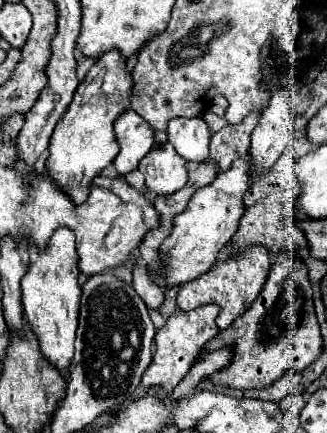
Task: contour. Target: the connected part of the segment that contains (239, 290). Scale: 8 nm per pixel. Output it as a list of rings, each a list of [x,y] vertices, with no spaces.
[[[261,244],[249,246],[241,254],[237,254],[235,258],[227,258],[227,260],[215,264],[209,272],[201,274],[199,278],[187,282],[177,294],[177,306],[179,306],[179,310],[193,310],[201,304],[219,304],[221,314],[217,318],[217,326],[219,326],[219,330],[225,330],[259,296],[259,292],[267,280],[269,266],[271,266],[269,250]]]

